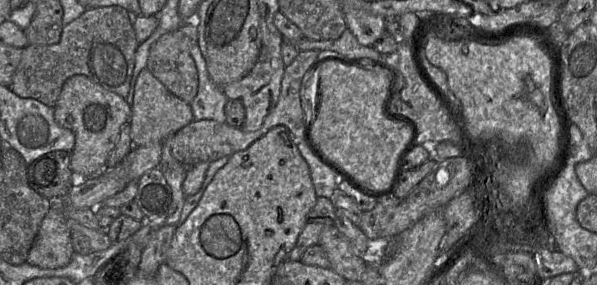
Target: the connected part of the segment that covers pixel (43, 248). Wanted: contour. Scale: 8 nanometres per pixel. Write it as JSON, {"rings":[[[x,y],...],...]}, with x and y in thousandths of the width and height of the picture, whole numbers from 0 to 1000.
{"rings":[[[89,716],[72,765],[44,919],[72,944],[111,933],[124,895],[109,726]]]}

